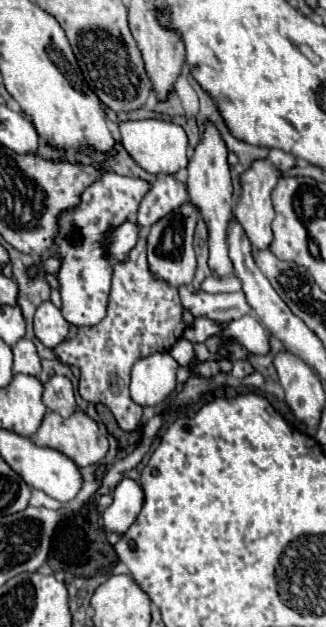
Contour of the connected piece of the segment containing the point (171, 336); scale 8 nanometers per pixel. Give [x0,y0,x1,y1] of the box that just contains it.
[52,234,186,432]

